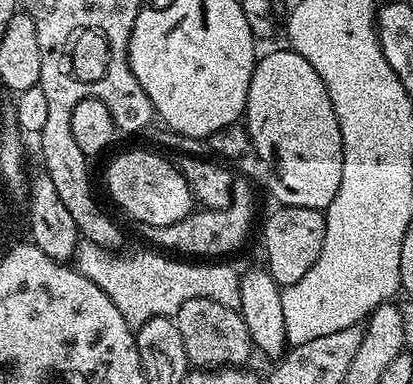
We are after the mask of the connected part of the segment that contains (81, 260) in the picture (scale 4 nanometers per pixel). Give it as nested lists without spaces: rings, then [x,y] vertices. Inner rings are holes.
[[[82,239],[75,253],[75,267],[115,302],[119,314],[131,326],[146,324],[157,316],[176,317],[183,302],[191,298],[208,298],[219,302],[219,306],[240,309],[242,273],[236,272],[229,262],[190,262],[185,258],[170,258],[157,250],[149,251],[153,252],[117,256],[121,254]]]

